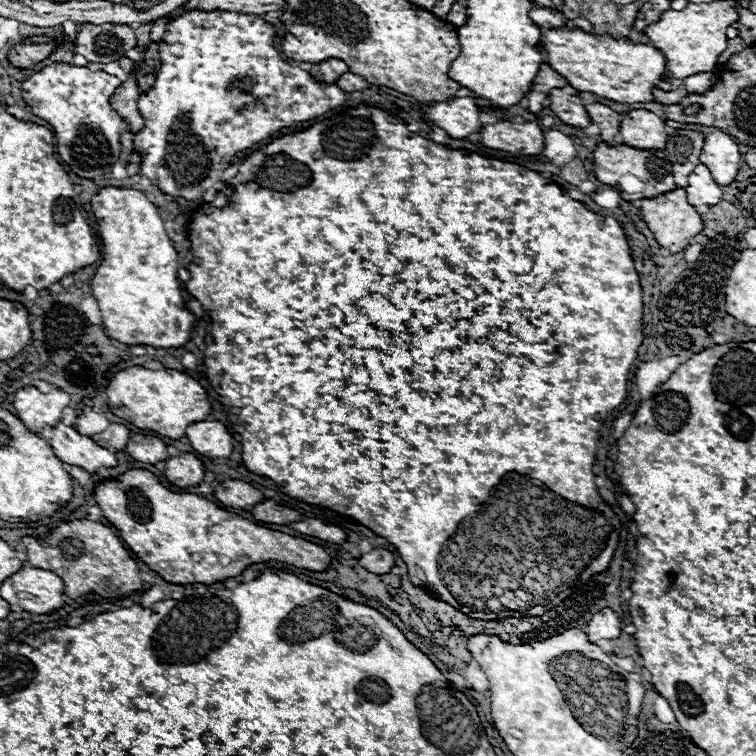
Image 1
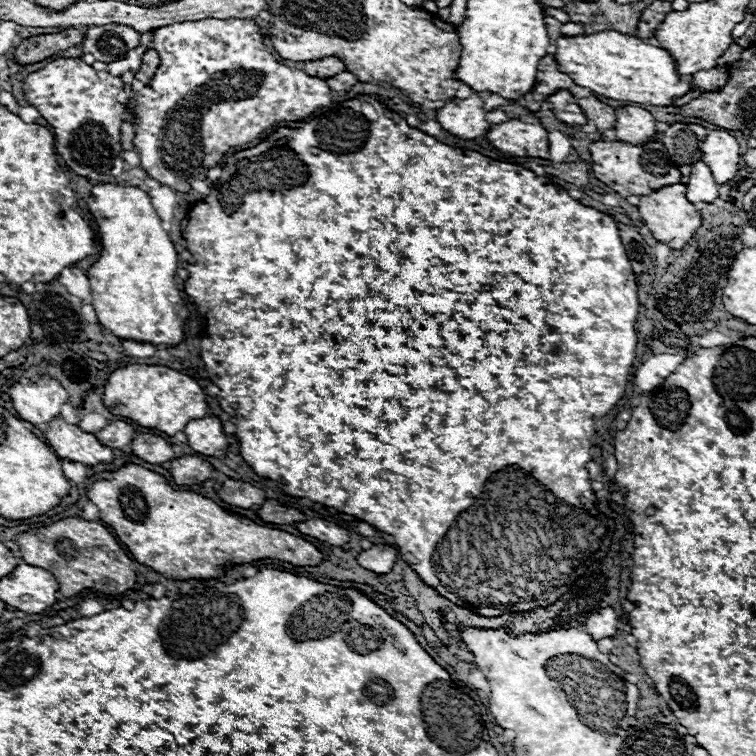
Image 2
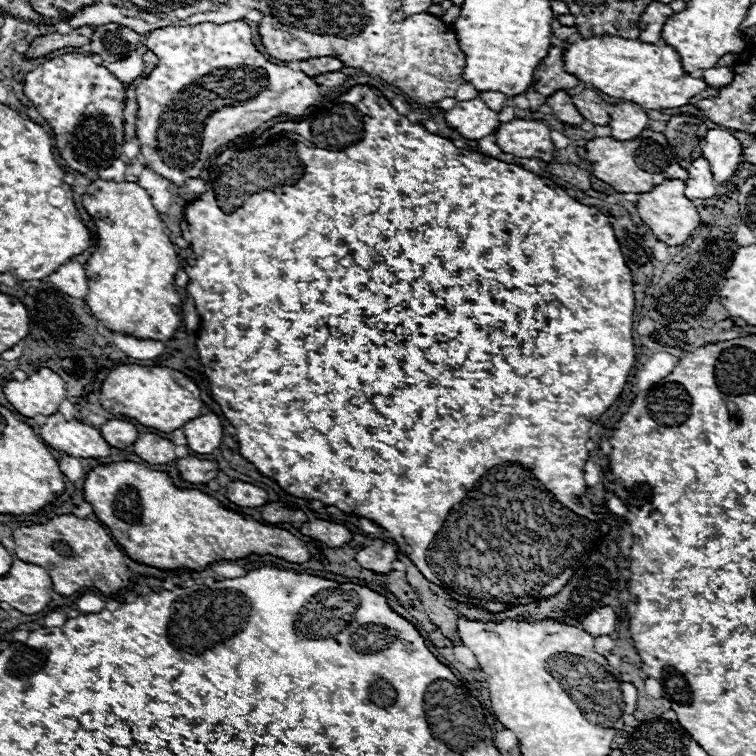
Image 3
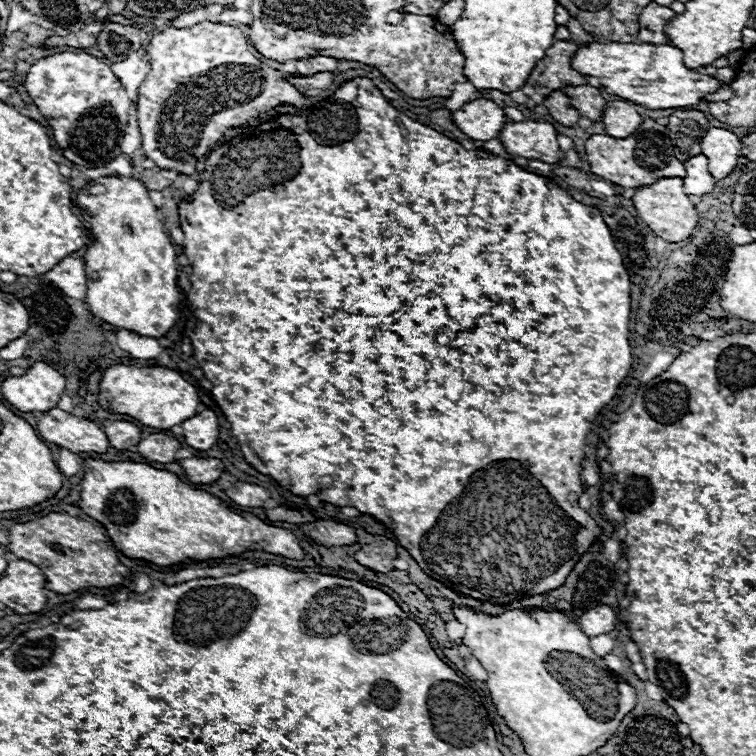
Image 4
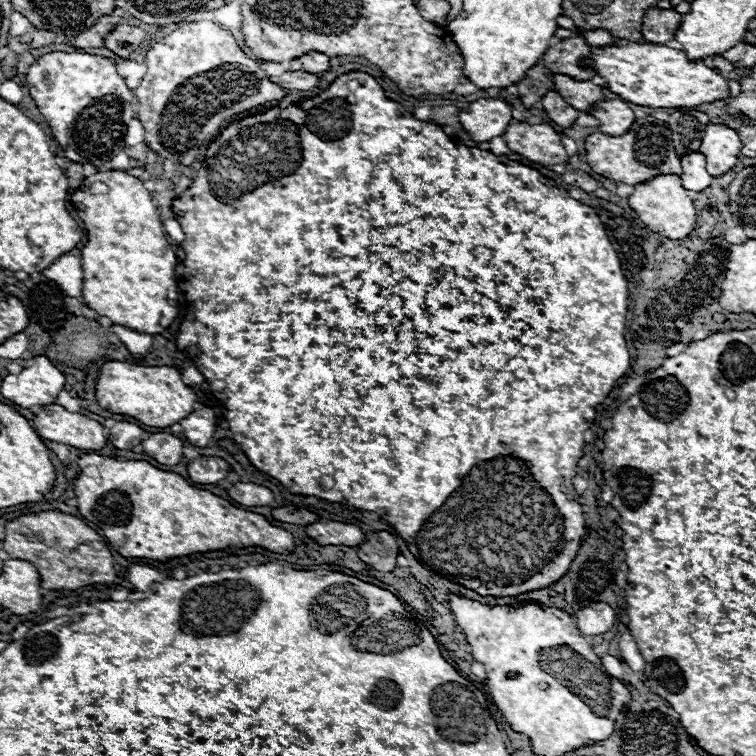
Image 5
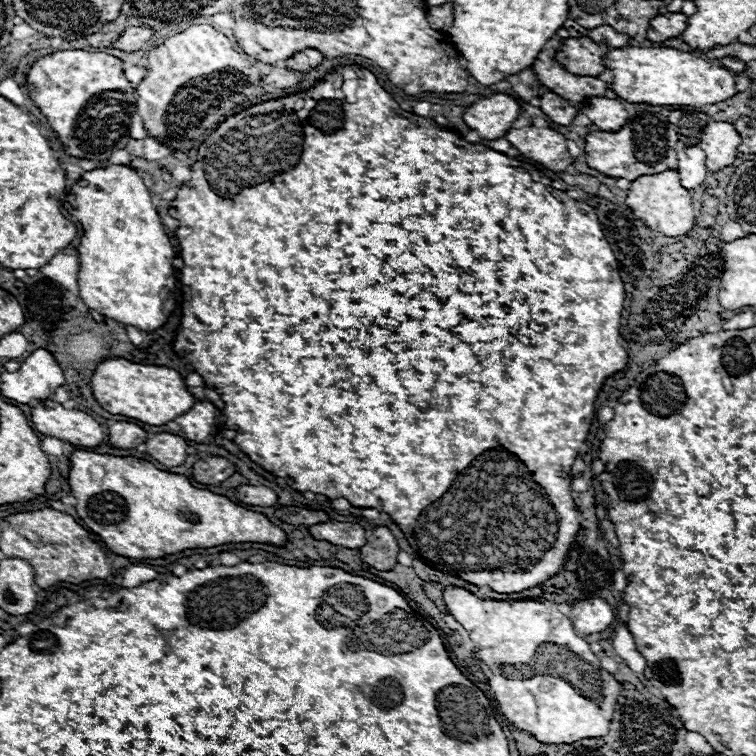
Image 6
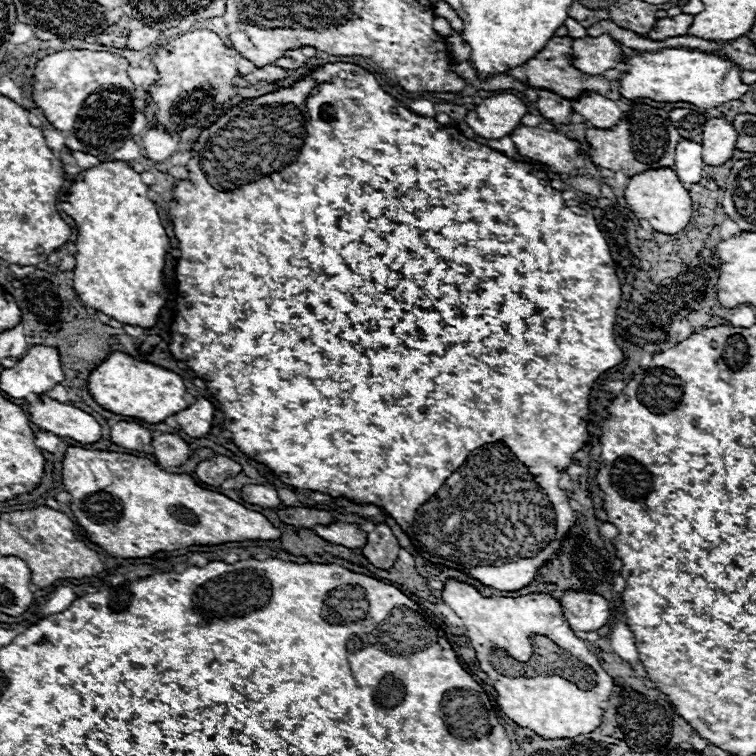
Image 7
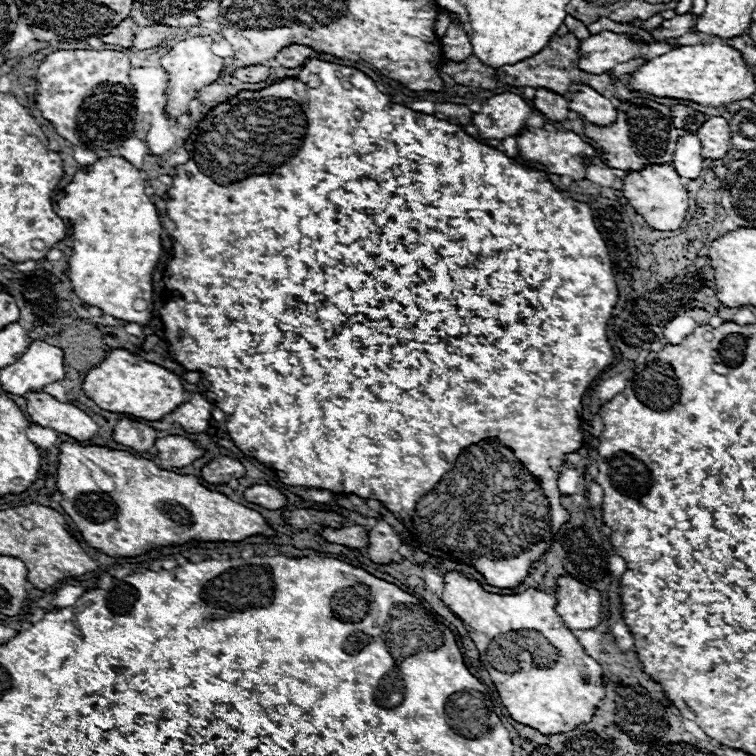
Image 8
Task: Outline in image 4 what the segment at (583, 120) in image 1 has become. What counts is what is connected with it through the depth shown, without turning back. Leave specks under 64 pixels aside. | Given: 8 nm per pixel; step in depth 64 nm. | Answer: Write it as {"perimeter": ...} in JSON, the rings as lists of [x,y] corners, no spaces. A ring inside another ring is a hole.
{"perimeter":[[[560,90],[552,92],[550,96],[546,96],[544,106],[550,110],[552,118],[554,118],[556,122],[564,124],[564,126],[576,126],[576,122],[578,122],[578,118],[580,118],[578,110],[570,104],[568,96],[566,96],[564,92],[560,92]]]}

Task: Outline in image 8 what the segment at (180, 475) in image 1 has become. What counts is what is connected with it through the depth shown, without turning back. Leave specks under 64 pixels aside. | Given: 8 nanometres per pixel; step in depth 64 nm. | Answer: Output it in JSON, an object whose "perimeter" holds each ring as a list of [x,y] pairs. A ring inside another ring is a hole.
{"perimeter":[[[218,456],[212,462],[202,466],[202,478],[210,484],[226,484],[230,480],[238,480],[246,474],[244,466],[228,456]]]}

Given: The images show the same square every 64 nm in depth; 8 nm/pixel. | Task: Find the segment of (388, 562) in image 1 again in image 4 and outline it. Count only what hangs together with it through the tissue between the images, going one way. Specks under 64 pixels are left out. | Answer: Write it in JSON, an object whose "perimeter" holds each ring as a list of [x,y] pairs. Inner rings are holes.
{"perimeter":[[[376,536],[372,544],[364,544],[356,552],[356,560],[362,566],[372,568],[376,572],[390,572],[390,570],[394,570],[394,566],[392,566],[394,558],[396,558],[396,542],[388,540],[384,536]]]}

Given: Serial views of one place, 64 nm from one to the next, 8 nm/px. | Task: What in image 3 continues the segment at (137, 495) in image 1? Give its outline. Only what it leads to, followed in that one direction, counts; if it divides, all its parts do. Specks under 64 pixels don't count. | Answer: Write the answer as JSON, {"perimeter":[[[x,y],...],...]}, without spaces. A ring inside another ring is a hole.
{"perimeter":[[[116,462],[110,466],[98,466],[90,470],[84,480],[84,498],[92,506],[96,518],[106,528],[110,528],[110,534],[124,548],[126,556],[152,568],[200,572],[200,570],[206,570],[206,566],[212,562],[240,560],[250,554],[258,554],[258,556],[272,554],[272,556],[278,556],[282,560],[296,562],[296,564],[308,562],[312,558],[310,548],[302,540],[298,540],[294,534],[280,528],[264,526],[245,514],[243,515],[246,518],[242,518],[240,514],[222,508],[222,504],[216,498],[200,490],[180,490],[172,484],[168,474],[148,470],[136,462]]]}

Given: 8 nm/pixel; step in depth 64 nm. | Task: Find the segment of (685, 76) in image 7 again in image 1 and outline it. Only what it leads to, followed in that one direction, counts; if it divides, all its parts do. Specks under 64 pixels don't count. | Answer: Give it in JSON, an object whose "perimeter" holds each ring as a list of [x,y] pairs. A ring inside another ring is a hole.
{"perimeter":[[[550,28],[540,38],[540,50],[546,54],[550,68],[560,72],[570,86],[614,102],[652,102],[650,90],[660,86],[660,82],[670,82],[670,78],[662,78],[664,56],[654,46],[646,44],[630,44],[610,36],[602,36],[600,40],[580,28]]]}

